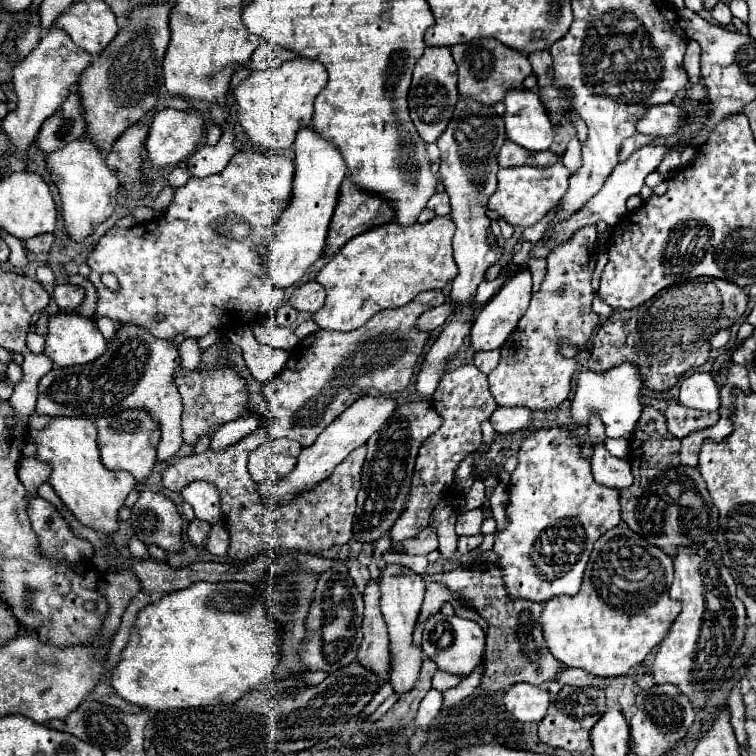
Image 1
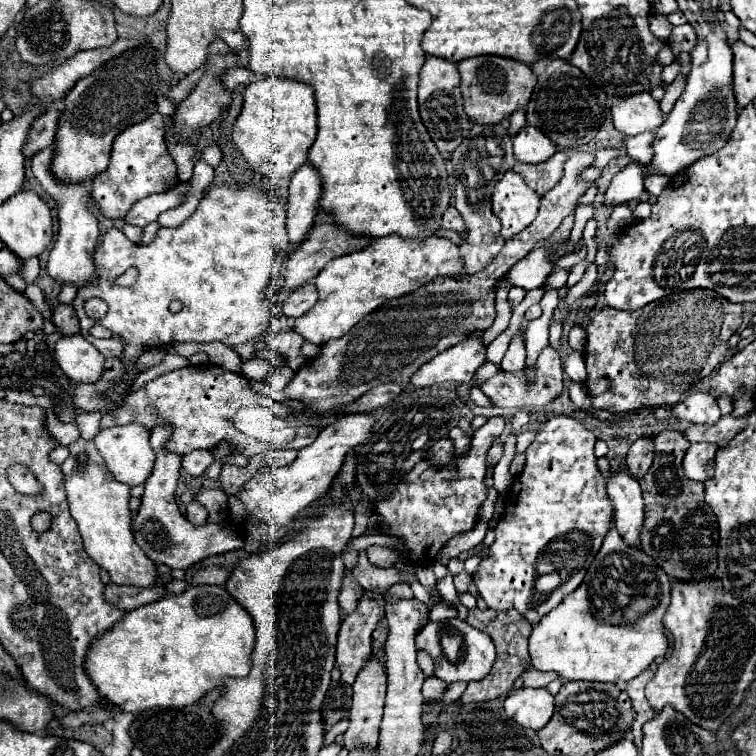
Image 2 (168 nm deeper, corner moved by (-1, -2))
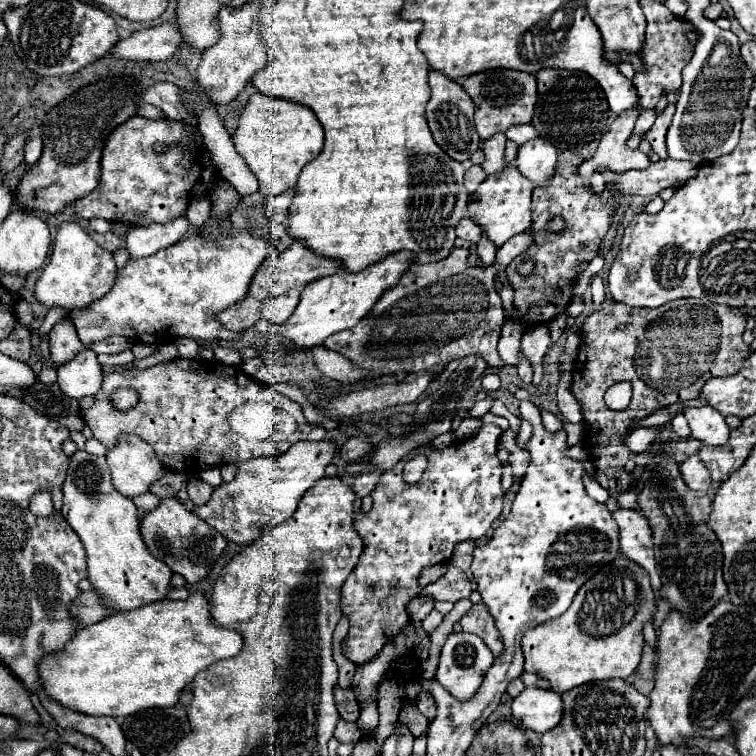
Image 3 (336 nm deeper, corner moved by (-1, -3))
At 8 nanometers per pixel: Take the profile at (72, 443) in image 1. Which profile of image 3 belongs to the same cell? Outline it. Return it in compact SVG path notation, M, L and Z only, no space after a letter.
M75 451L67 469L63 493L65 501L61 513L85 545L89 581L107 605L117 611L127 611L165 599L173 573L163 561L155 559L147 551L139 535L137 507L129 497L117 493L111 485L105 457Z

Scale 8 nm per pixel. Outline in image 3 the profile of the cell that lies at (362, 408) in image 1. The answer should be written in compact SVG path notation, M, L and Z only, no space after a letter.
M297 441L281 457L259 457L237 463L237 475L231 483L217 487L209 503L195 507L207 525L217 529L225 539L237 545L249 545L263 535L263 529L287 521L297 509L299 499L317 481L323 479L325 467L333 461L337 449L331 441Z

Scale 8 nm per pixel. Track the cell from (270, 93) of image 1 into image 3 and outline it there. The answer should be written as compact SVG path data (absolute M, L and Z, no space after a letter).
M257 91L249 97L247 107L243 109L233 143L251 173L259 179L259 191L242 197L246 207L253 207L262 204L264 197L279 195L295 185L301 169L323 149L323 127L305 105L295 105L295 101L277 101Z

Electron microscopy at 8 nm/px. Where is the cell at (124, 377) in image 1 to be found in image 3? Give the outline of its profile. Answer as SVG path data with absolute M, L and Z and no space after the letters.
M163 497L161 503L141 519L141 537L149 553L159 557L173 573L183 575L187 583L201 581L227 547L227 539L221 533L187 511L175 497Z

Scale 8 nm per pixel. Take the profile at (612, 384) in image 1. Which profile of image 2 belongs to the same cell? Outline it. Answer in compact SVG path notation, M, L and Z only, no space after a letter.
M571 352L565 360L565 372L573 382L585 384L587 372L585 372L585 364L583 364L583 356L579 352Z

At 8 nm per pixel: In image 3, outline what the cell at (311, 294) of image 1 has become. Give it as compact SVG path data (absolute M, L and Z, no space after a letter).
M289 289L287 293L265 301L263 311L261 311L263 319L277 323L277 325L287 321L287 317L291 317L291 313L295 311L295 305L299 303L299 293L301 293L301 289Z

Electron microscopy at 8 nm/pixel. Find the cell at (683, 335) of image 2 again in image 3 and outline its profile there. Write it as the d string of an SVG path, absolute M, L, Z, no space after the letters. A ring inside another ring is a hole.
M677 301L655 309L635 309L615 303L611 305L611 313L599 309L585 319L571 391L581 401L585 423L591 429L583 445L595 459L595 479L601 487L611 495L619 495L637 479L625 471L627 459L637 457L637 453L621 443L631 421L639 421L665 405L697 399L709 377L733 375L747 361L751 349L741 339L743 331L745 317L739 309L715 305L711 309L693 307L687 313L679 313ZM621 381L633 385L633 397L627 409L611 411L603 395L611 385Z

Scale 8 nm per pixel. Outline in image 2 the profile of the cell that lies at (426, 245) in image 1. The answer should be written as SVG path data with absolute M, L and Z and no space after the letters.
M385 236L383 240L373 240L365 250L335 258L323 268L323 272L319 272L319 276L315 278L315 286L317 286L317 294L319 294L317 304L309 312L305 312L301 318L295 320L295 332L301 334L307 342L321 346L331 338L343 336L363 316L367 316L369 312L379 308L379 304L383 304L395 296L403 296L403 292L413 292L415 288L421 288L423 284L431 282L435 276L461 274L461 272L463 272L463 258L459 254L459 248L447 238L431 236L427 240L407 240L401 236Z

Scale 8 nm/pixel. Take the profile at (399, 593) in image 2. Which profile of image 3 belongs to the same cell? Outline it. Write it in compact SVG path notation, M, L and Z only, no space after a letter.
M447 563L447 573L435 583L423 587L420 595L426 595L435 601L445 599L457 603L459 599L467 599L471 595L471 583L461 569L457 569L453 563Z

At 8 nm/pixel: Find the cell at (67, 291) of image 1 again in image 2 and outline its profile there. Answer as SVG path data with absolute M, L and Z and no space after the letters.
M57 304L55 306L51 322L55 324L55 330L61 336L75 336L75 334L79 334L79 322L75 320L73 308L67 306L67 304Z

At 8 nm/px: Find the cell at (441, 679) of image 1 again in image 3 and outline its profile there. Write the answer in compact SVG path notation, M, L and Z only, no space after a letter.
M419 693L417 695L417 699L415 699L415 705L417 705L417 709L429 719L429 721L433 721L435 719L435 713L437 713L437 705L435 705L435 699L433 699L433 695L431 693Z

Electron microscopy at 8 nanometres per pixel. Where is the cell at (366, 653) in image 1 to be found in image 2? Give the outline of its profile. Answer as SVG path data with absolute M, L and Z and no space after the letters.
M371 656L365 668L359 672L355 684L353 684L353 706L351 706L351 724L349 730L343 734L343 746L347 750L359 750L359 748L375 748L379 738L379 724L383 718L383 702L385 702L385 690L387 690L387 676L383 664Z

